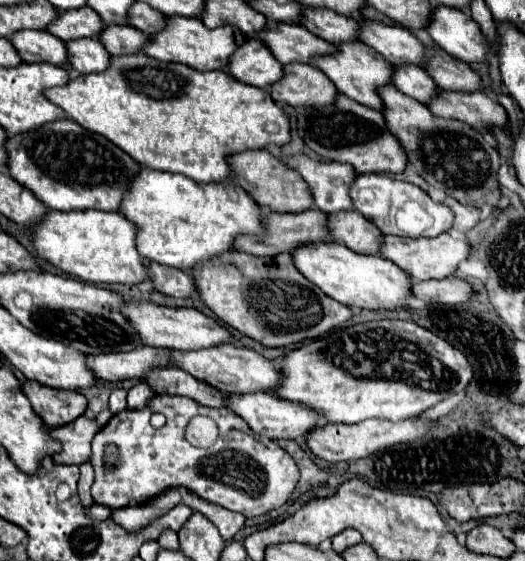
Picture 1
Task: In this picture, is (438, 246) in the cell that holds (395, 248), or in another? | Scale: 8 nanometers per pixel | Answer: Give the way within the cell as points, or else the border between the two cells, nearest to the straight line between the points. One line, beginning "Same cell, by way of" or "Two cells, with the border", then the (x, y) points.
Same cell, by way of (405, 258)

